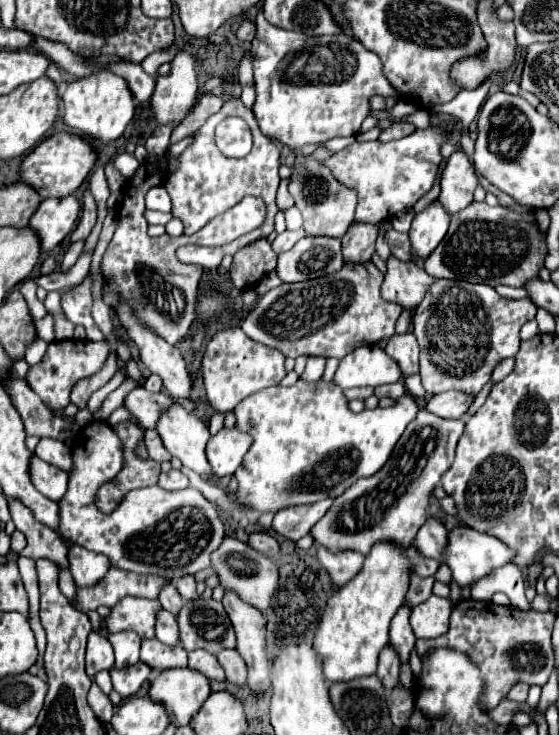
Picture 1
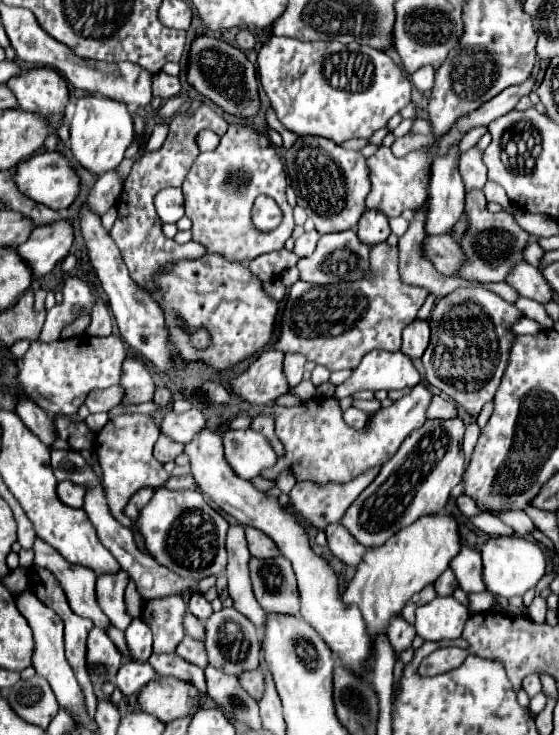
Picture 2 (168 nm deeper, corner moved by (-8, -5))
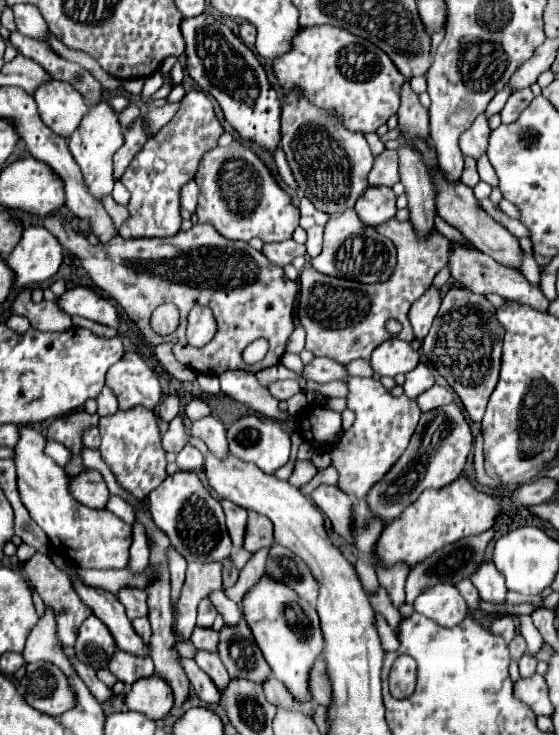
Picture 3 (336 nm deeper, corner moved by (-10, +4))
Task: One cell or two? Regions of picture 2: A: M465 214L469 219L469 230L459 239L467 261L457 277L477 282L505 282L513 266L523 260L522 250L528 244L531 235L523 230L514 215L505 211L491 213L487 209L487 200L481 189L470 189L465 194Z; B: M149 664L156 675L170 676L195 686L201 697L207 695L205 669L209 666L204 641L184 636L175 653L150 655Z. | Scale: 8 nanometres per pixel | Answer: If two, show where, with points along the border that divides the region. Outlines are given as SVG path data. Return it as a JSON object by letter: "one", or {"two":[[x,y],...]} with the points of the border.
{"A":"one","B":{"two":[[175,653],[190,661],[204,671]]}}

